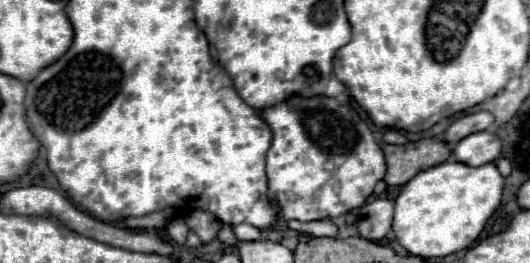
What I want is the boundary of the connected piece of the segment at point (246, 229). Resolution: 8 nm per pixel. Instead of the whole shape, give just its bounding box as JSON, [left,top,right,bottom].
[233,224,261,240]

